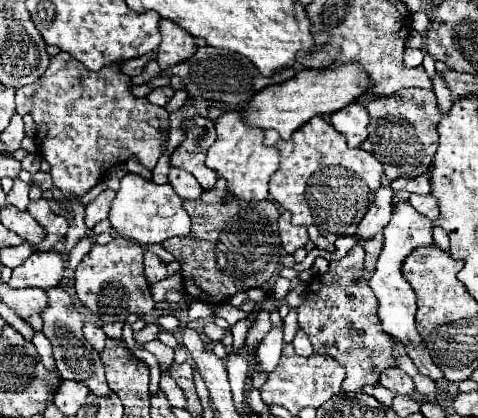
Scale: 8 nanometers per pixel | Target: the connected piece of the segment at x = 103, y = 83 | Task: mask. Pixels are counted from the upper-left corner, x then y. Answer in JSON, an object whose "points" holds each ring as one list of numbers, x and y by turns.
{"points":[[60,52,60,54,56,54,56,56,50,60,50,66,46,68,46,72,44,72,42,78,40,78,40,86,38,86,38,90,32,94,32,112,30,112,30,114,32,114,32,120,34,120,36,126,38,126,36,138,38,138,40,156,50,164,50,176,52,176,54,188,56,188,58,192,62,192,62,200,66,200,64,208,66,208,66,212,72,214,72,218,68,220,68,222,70,222,70,228,68,228,66,244,64,244,66,252,70,252,72,246,74,246,82,236,86,236,86,232,88,232,88,228,86,228,86,224,84,224,84,208,86,208,86,206,80,202,80,198,82,198,86,192,90,192,90,190,100,182,100,178,104,176,104,172,106,172,108,168,112,168,114,164,124,164,128,158,136,158,144,168,152,170,152,168,156,166,158,158,162,156,164,146,166,146,166,138,164,138,164,134,168,132,168,112,166,112,164,108,160,108,160,106,150,104,146,98,138,98,138,96,134,96,134,94,132,94,132,78,126,76,126,74,122,72,120,66,122,66,122,62,116,62,116,64,112,64,112,66,104,66,104,68,98,70,98,72,92,72,92,70,88,70,84,64,80,64,76,58,72,58,68,52]]}

